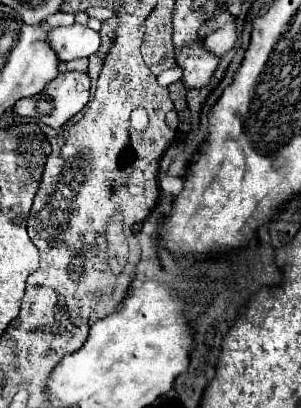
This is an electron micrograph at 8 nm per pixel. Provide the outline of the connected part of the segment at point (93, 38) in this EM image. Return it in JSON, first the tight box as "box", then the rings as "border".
{"box":[48,25,100,61],"border":[[[86,25],[56,27],[48,33],[48,43],[56,53],[58,61],[72,61],[78,57],[90,57],[100,47],[100,35]]]}

